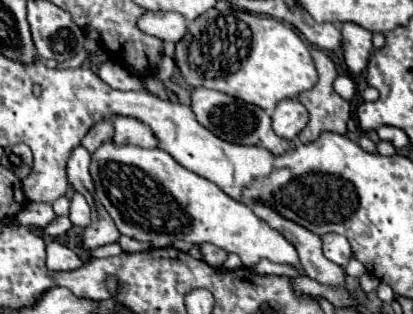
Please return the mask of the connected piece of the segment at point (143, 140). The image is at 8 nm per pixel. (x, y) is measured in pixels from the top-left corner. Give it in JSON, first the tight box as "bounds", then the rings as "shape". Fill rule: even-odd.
{"bounds":[114,116,158,148],"shape":[[[116,116],[114,118],[114,144],[132,144],[132,146],[140,146],[140,148],[156,148],[158,140],[152,134],[152,130],[142,124],[136,118],[124,118],[124,116]]]}

